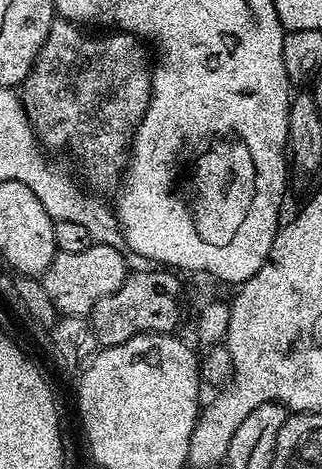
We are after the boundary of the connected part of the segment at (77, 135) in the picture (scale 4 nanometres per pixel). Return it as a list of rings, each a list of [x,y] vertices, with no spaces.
[[[55,17],[28,76],[22,82],[20,97],[38,142],[47,151],[70,149],[71,156],[82,161],[82,174],[94,185],[93,193],[105,196],[121,183],[130,143],[150,103],[152,70],[148,62],[146,66],[147,47],[135,34],[113,32],[97,38],[82,30],[85,29],[79,23]]]

